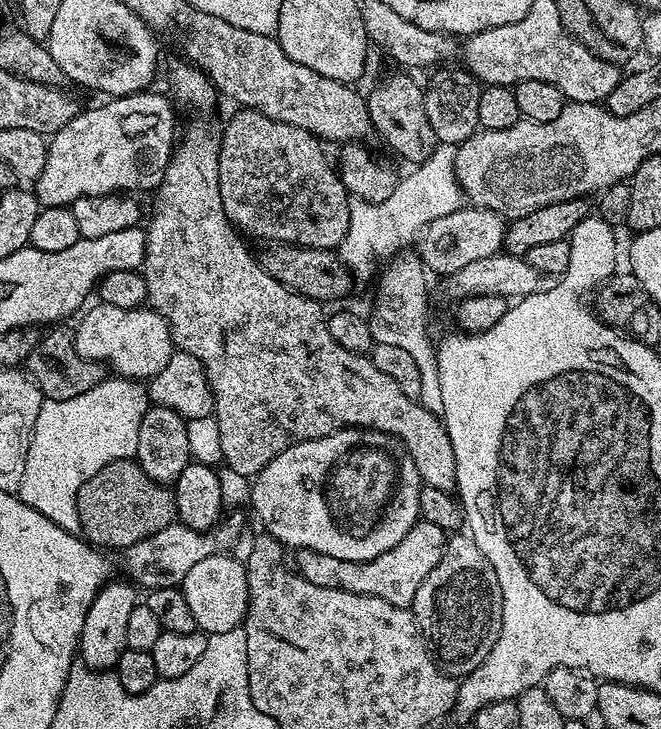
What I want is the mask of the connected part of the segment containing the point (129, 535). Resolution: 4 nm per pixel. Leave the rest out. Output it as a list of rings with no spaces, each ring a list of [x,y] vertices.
[[[135,459],[115,460],[102,466],[102,470],[91,473],[78,490],[76,505],[83,539],[100,550],[123,550],[134,546],[142,542],[142,538],[150,538],[158,534],[158,530],[166,530],[166,526],[170,526],[177,519],[175,491],[169,485],[154,482],[154,478],[147,476]]]

